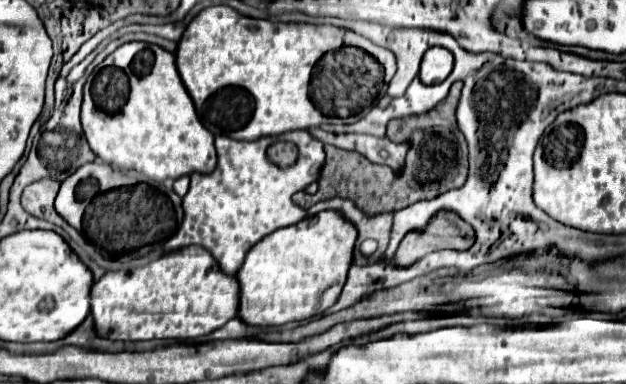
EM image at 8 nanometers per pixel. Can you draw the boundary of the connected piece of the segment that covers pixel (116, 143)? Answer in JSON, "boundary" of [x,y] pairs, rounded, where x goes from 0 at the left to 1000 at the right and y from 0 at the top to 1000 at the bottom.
{"boundary":[[[208,107],[166,154],[163,174],[173,169],[201,185],[208,247],[198,279],[182,279],[179,289],[163,284],[153,263],[131,268],[131,326],[147,393],[188,440],[214,440],[246,471],[342,445],[342,352],[323,331],[313,299],[281,180],[281,143],[256,117]]]}

